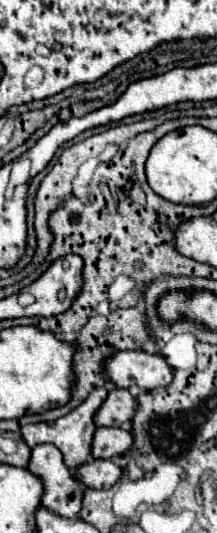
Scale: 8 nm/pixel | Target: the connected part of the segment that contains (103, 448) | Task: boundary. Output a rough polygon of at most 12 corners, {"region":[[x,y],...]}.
{"region":[[98,428],[94,458],[122,456],[132,446],[132,432]]}

